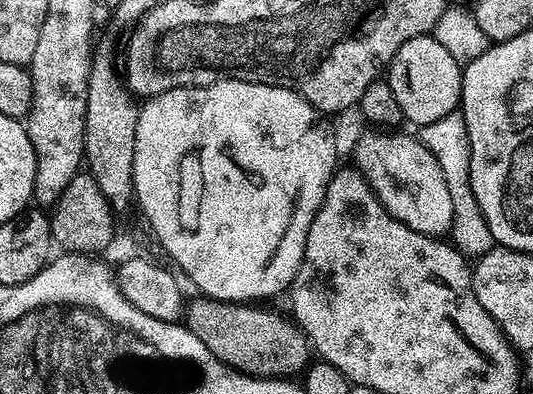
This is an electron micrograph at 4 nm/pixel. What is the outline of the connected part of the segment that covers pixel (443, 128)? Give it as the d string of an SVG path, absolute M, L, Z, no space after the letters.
M461 110L448 113L448 117L440 117L440 121L432 121L427 127L421 128L420 138L423 145L432 153L432 157L440 161L444 181L448 181L448 194L452 196L454 214L448 235L455 249L467 257L486 255L496 244L492 237L492 229L488 229L488 221L476 201L476 193L472 193L468 125L464 121Z

